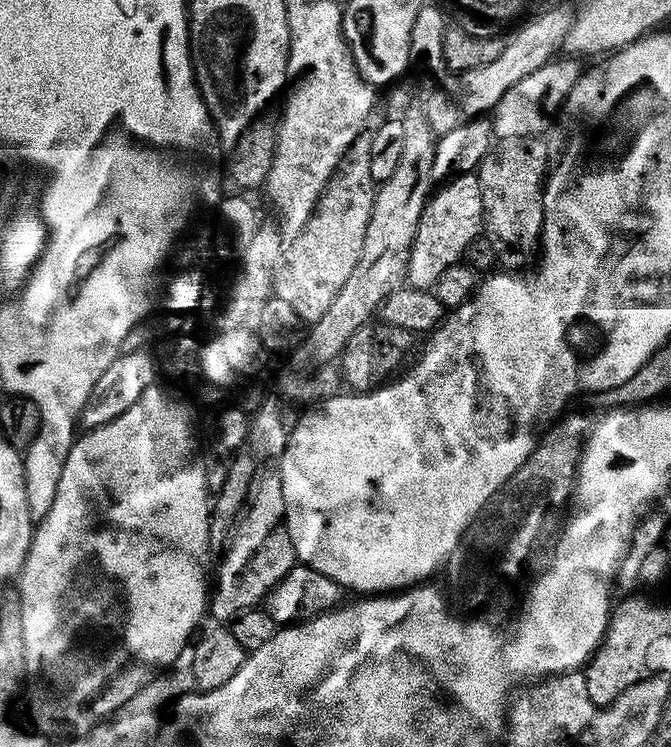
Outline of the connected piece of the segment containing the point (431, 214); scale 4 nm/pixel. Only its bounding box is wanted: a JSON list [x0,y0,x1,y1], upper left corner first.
[407,174,484,289]

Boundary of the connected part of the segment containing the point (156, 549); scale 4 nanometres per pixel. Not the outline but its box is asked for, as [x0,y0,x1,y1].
[18,386,210,730]

